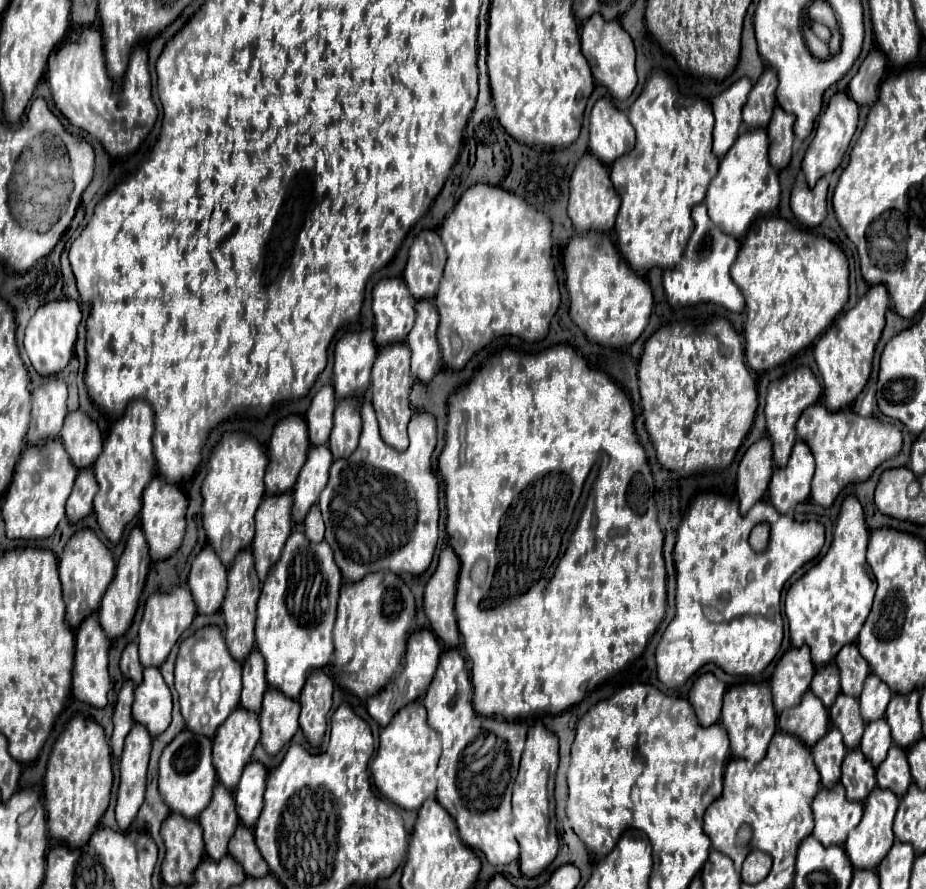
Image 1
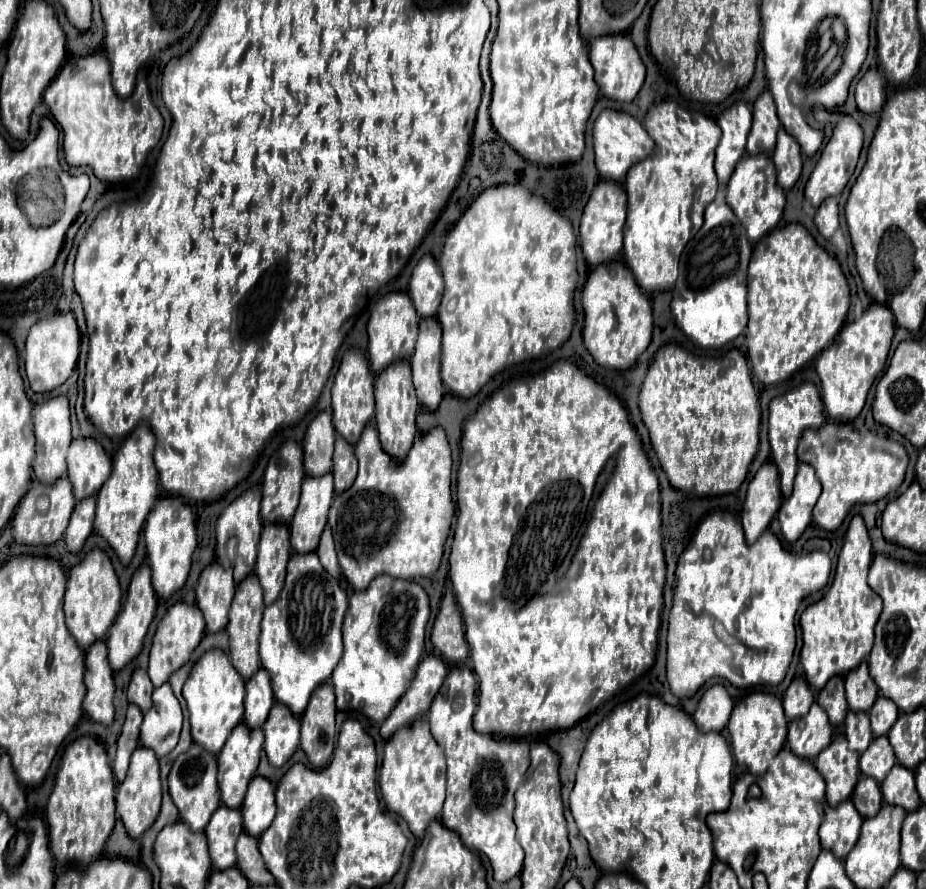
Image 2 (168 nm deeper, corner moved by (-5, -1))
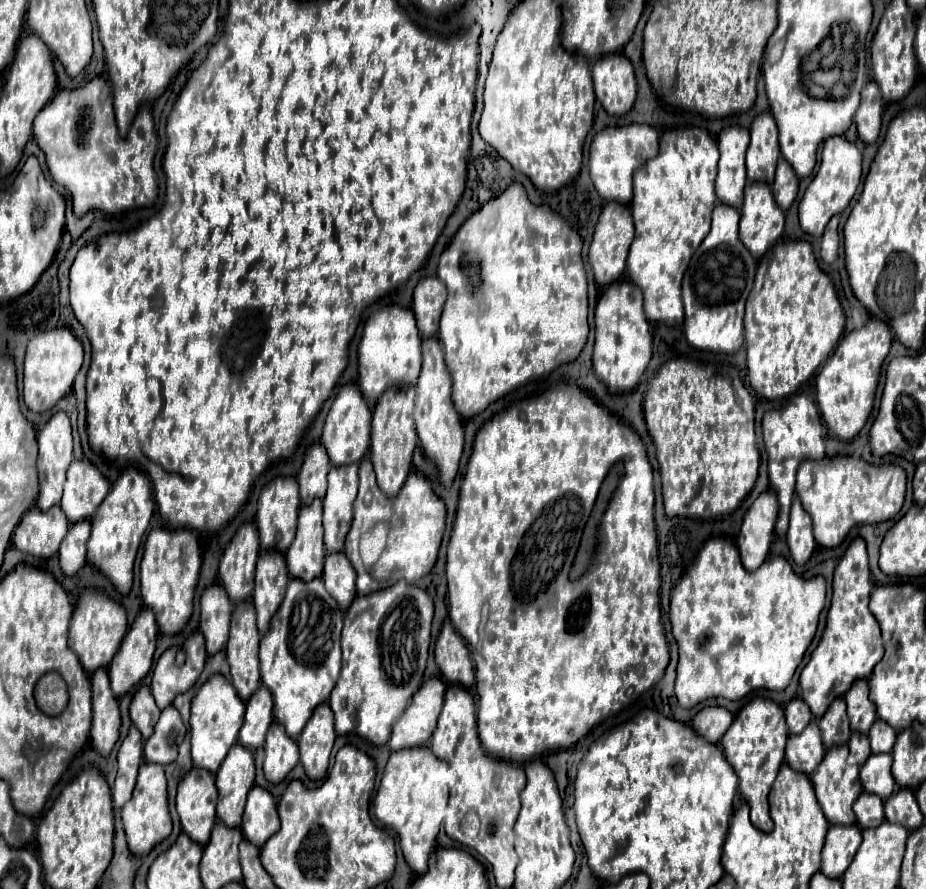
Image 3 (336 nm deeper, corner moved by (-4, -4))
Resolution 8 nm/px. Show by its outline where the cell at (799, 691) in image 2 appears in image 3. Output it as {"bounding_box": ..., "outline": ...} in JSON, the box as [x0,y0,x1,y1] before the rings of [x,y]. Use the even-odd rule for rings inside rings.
{"bounding_box":[784,699,812,733],"outline":[[[792,699],[786,705],[784,713],[786,713],[786,723],[788,723],[790,733],[802,733],[804,727],[812,721],[812,713],[810,713],[808,705],[802,703],[800,699]]]}

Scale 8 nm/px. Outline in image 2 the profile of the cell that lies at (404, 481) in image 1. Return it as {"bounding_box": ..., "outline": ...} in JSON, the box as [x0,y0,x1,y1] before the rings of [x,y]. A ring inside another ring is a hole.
{"bounding_box":[329,424,453,590],"outline":[[[373,424],[365,426],[365,430],[361,432],[361,438],[357,440],[357,446],[355,446],[355,456],[359,460],[359,472],[357,472],[357,478],[353,482],[353,486],[349,490],[345,490],[345,494],[335,494],[335,500],[331,502],[329,506],[329,528],[333,530],[333,538],[335,538],[335,548],[337,548],[337,560],[339,560],[339,566],[341,566],[341,572],[343,576],[347,578],[349,586],[353,590],[365,590],[369,586],[369,582],[375,578],[375,576],[381,576],[381,574],[387,574],[387,576],[393,576],[393,578],[429,578],[437,572],[439,568],[439,562],[441,562],[441,556],[443,556],[443,546],[445,546],[445,540],[449,536],[449,528],[451,528],[451,520],[453,520],[453,500],[451,500],[451,450],[449,450],[449,444],[447,444],[447,434],[441,426],[435,426],[431,428],[429,432],[421,434],[415,444],[413,444],[413,450],[411,454],[403,460],[403,462],[397,462],[395,458],[391,458],[389,454],[385,454],[385,450],[381,448],[381,440],[379,440],[379,434],[377,434],[377,428]]]}

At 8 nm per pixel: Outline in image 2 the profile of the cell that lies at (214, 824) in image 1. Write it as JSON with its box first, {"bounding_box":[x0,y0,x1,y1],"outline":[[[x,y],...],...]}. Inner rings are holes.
{"bounding_box":[205,806,243,870],"outline":[[[219,806],[213,812],[213,816],[205,828],[213,868],[225,870],[225,868],[237,864],[235,842],[241,832],[243,832],[243,818],[241,818],[239,810]]]}

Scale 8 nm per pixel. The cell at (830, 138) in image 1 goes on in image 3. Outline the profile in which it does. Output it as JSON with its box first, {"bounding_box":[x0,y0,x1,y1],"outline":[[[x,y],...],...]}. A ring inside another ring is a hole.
{"bounding_box":[800,137,862,237],"outline":[[[830,137],[822,149],[820,169],[818,169],[814,181],[806,189],[806,199],[802,197],[802,201],[800,201],[802,229],[814,237],[822,237],[828,221],[836,213],[844,211],[848,207],[848,203],[852,201],[856,187],[860,183],[860,175],[862,175],[862,155],[858,151],[858,147],[850,141],[846,141],[844,137]]]}

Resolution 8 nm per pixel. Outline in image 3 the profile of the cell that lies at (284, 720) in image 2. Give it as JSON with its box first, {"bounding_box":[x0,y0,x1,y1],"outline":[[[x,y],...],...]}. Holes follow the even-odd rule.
{"bounding_box":[264,723,298,783],"outline":[[[272,723],[264,743],[266,759],[264,759],[264,777],[270,783],[282,783],[286,775],[298,763],[298,745],[292,737],[286,735],[284,727]]]}

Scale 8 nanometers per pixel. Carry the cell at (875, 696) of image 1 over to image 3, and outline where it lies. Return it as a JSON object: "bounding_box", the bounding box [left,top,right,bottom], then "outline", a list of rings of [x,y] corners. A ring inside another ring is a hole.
{"bounding_box":[868,719,896,753],"outline":[[[878,719],[878,721],[874,721],[874,725],[868,731],[868,739],[870,739],[872,753],[890,753],[892,745],[896,741],[896,731]]]}

